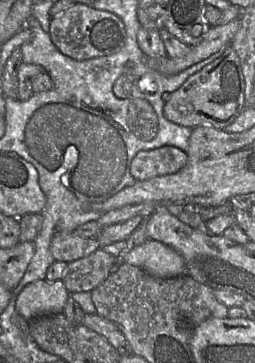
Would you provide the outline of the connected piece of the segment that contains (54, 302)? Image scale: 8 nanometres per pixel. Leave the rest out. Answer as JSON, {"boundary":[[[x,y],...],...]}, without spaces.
{"boundary":[[[38,280],[27,285],[16,301],[16,311],[28,322],[43,315],[63,313],[71,299],[63,280]]]}

